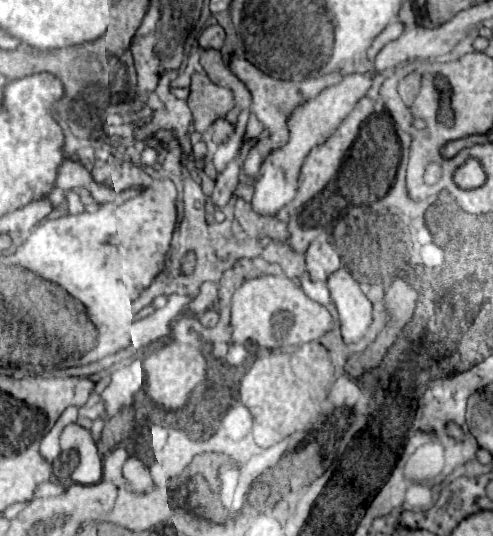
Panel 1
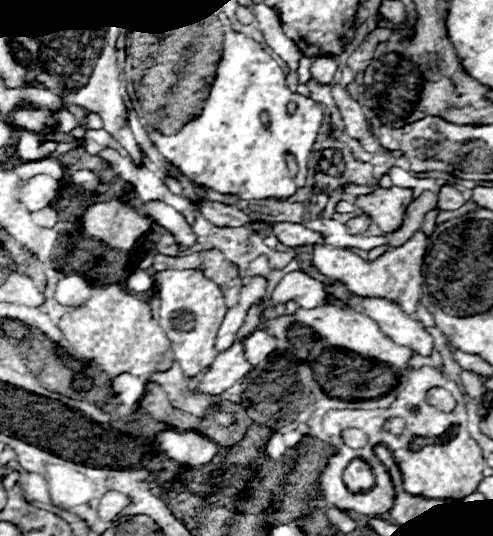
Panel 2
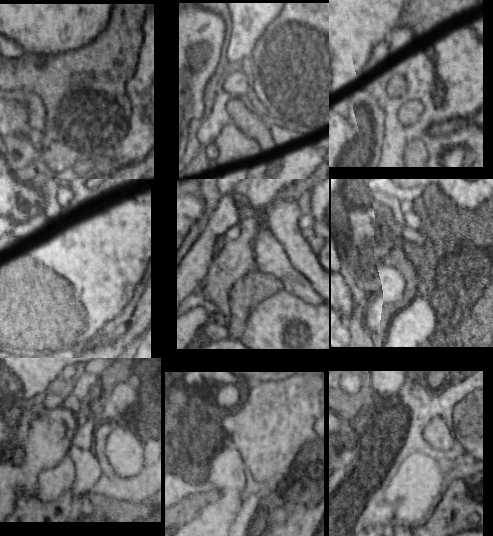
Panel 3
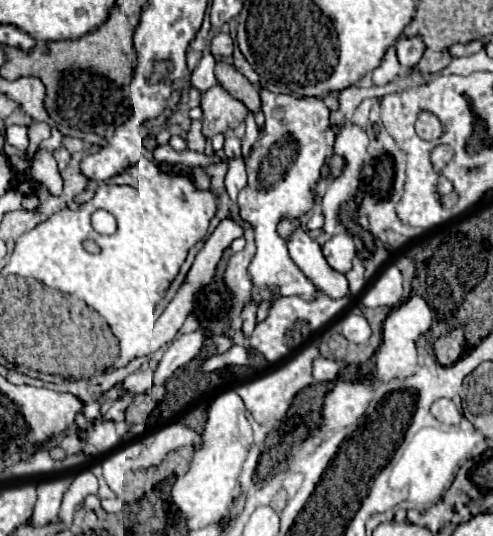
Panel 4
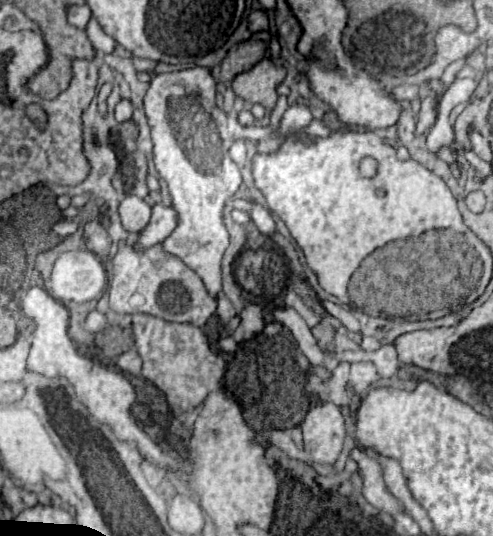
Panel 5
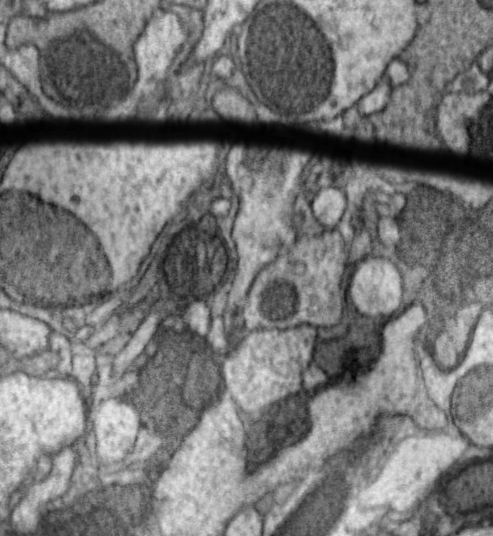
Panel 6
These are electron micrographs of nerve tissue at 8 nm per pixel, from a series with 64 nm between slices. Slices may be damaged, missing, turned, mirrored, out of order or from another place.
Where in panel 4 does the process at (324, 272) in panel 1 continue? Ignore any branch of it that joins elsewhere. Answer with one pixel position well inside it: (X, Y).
(340, 252)

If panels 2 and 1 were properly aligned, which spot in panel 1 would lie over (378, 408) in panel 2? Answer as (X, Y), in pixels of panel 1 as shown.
(406, 147)

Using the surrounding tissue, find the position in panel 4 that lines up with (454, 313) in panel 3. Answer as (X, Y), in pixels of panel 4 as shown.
(448, 310)

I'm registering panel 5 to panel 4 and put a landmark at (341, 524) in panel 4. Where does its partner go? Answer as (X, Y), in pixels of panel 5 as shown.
(104, 511)

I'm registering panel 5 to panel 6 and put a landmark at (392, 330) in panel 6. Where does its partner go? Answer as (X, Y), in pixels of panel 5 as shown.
(58, 313)

